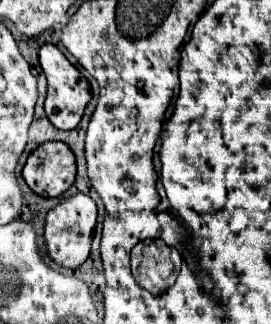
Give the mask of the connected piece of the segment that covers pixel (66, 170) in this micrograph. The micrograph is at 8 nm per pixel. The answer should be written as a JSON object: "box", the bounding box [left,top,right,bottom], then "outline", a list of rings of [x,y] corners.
{"box":[22,142,76,198],"outline":[[[44,142],[26,160],[22,178],[30,190],[44,198],[66,192],[76,178],[76,160],[64,142]]]}

